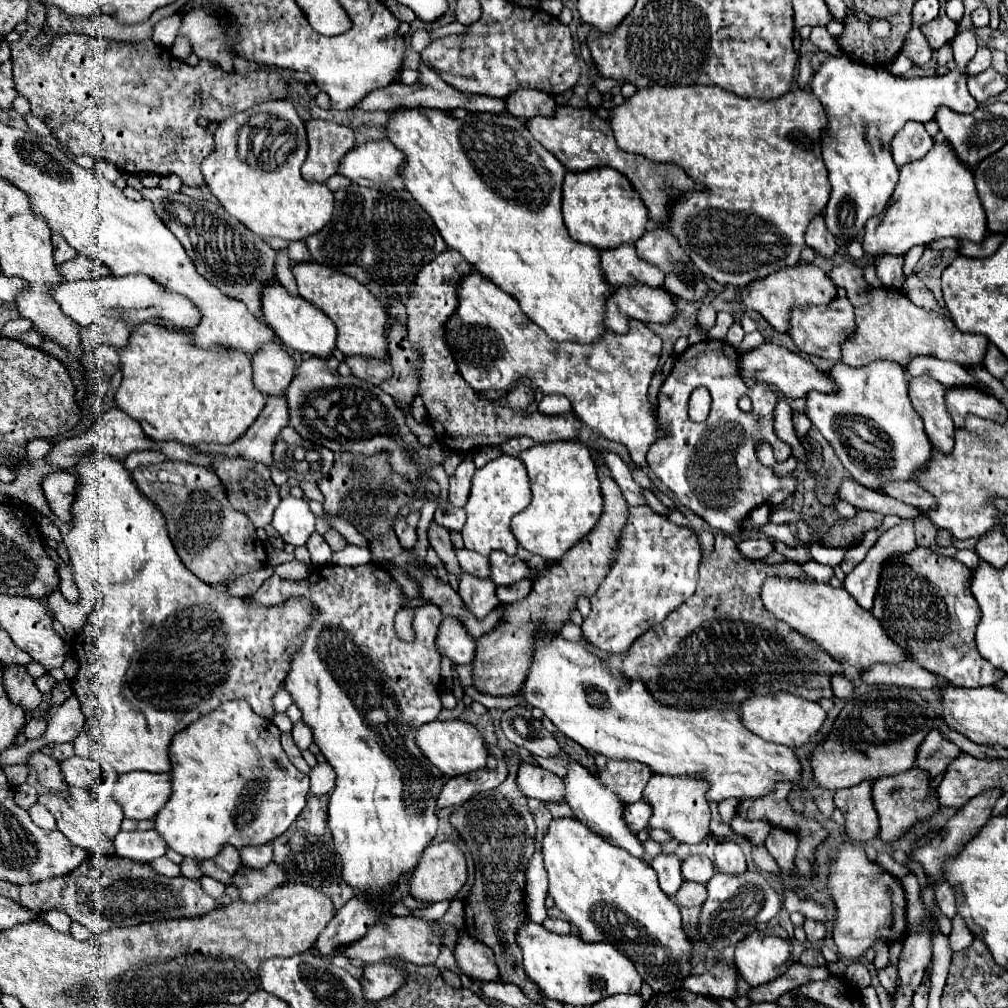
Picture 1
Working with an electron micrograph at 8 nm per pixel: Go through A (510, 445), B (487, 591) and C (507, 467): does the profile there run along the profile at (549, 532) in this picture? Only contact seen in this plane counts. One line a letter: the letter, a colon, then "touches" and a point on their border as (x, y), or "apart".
A: touches (525, 449)
B: apart
C: touches (527, 505)

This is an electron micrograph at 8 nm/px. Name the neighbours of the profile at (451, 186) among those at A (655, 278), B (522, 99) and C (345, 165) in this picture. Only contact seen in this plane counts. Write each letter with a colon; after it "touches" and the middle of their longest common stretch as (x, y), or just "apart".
A: touches (601, 272)
B: touches (514, 116)
C: touches (402, 160)

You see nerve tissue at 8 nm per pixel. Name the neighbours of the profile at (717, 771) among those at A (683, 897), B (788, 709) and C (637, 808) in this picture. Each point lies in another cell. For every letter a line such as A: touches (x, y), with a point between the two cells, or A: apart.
A: apart
B: touches (760, 737)
C: apart

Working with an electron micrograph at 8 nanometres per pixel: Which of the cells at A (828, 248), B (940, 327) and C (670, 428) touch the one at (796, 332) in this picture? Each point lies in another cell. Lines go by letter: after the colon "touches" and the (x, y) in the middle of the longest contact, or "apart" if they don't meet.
A: apart
B: touches (852, 326)
C: apart

